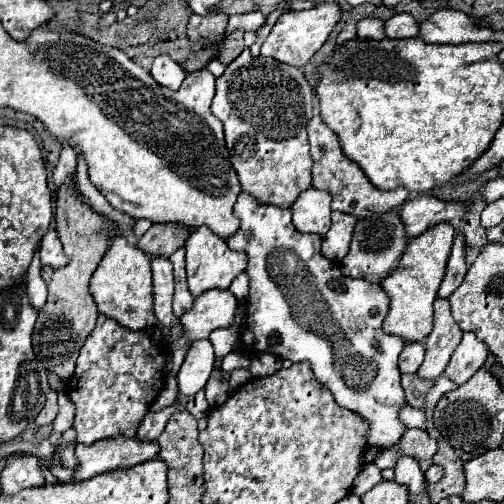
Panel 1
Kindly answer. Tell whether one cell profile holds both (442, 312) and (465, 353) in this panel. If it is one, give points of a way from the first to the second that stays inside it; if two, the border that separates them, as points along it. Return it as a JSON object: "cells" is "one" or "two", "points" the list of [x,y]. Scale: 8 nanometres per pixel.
{"cells":"two","points":[[444,374],[444,370],[447,368],[455,349],[461,342],[462,332]]}

